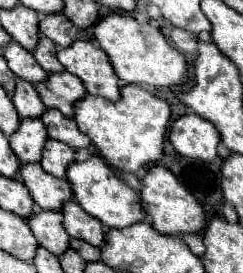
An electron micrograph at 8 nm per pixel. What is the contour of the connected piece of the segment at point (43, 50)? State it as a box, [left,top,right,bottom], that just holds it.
[34,35,64,73]

